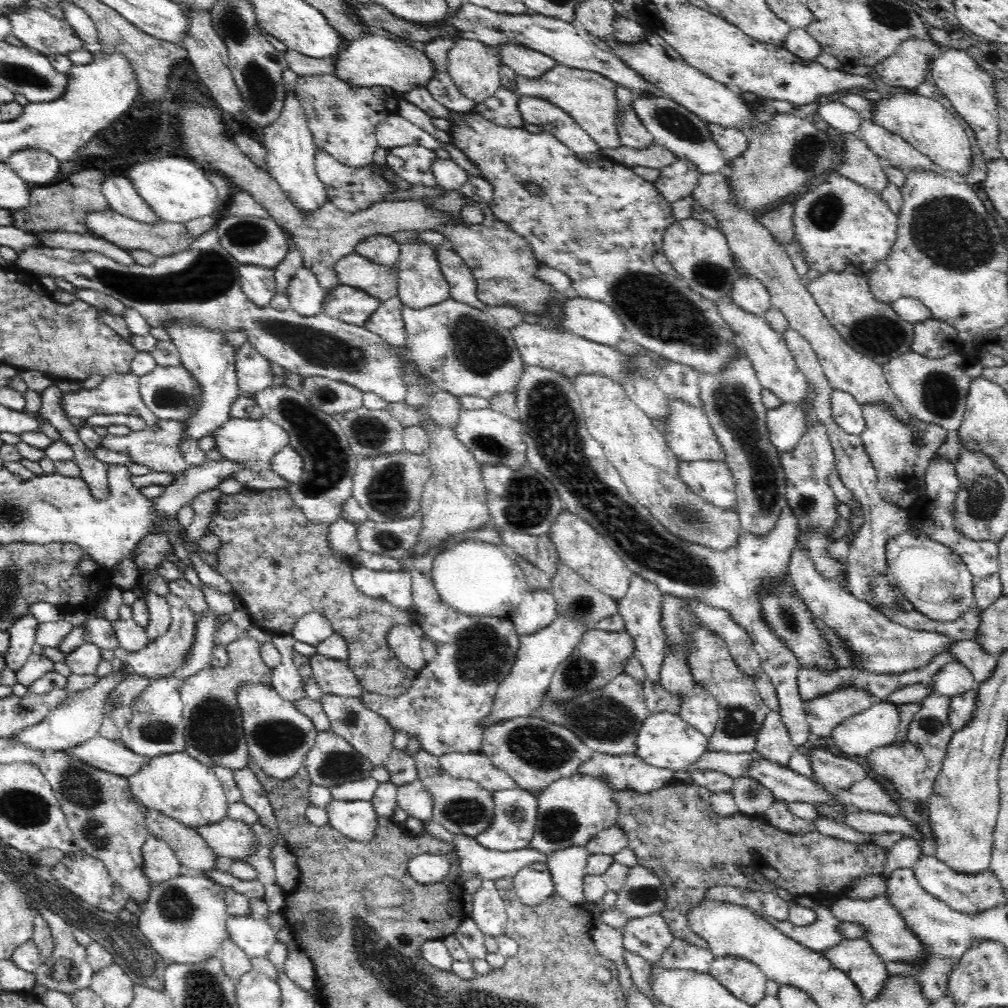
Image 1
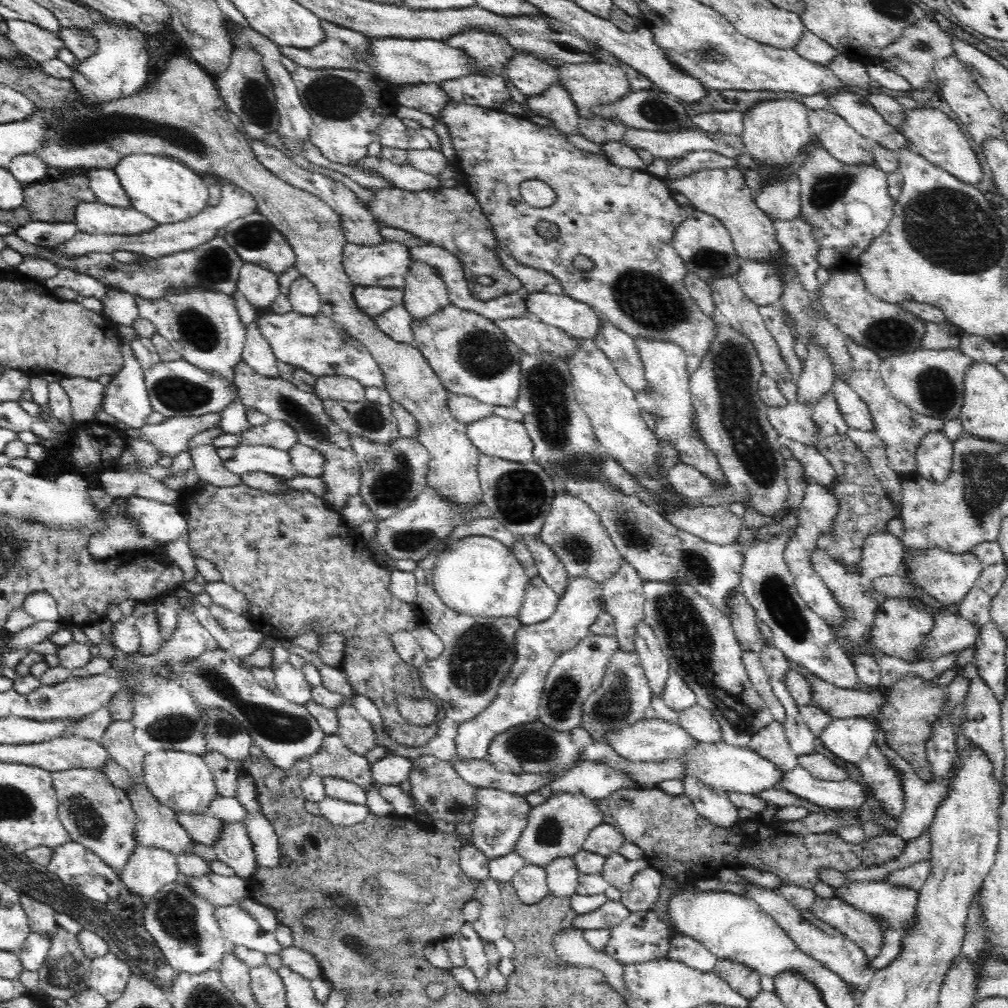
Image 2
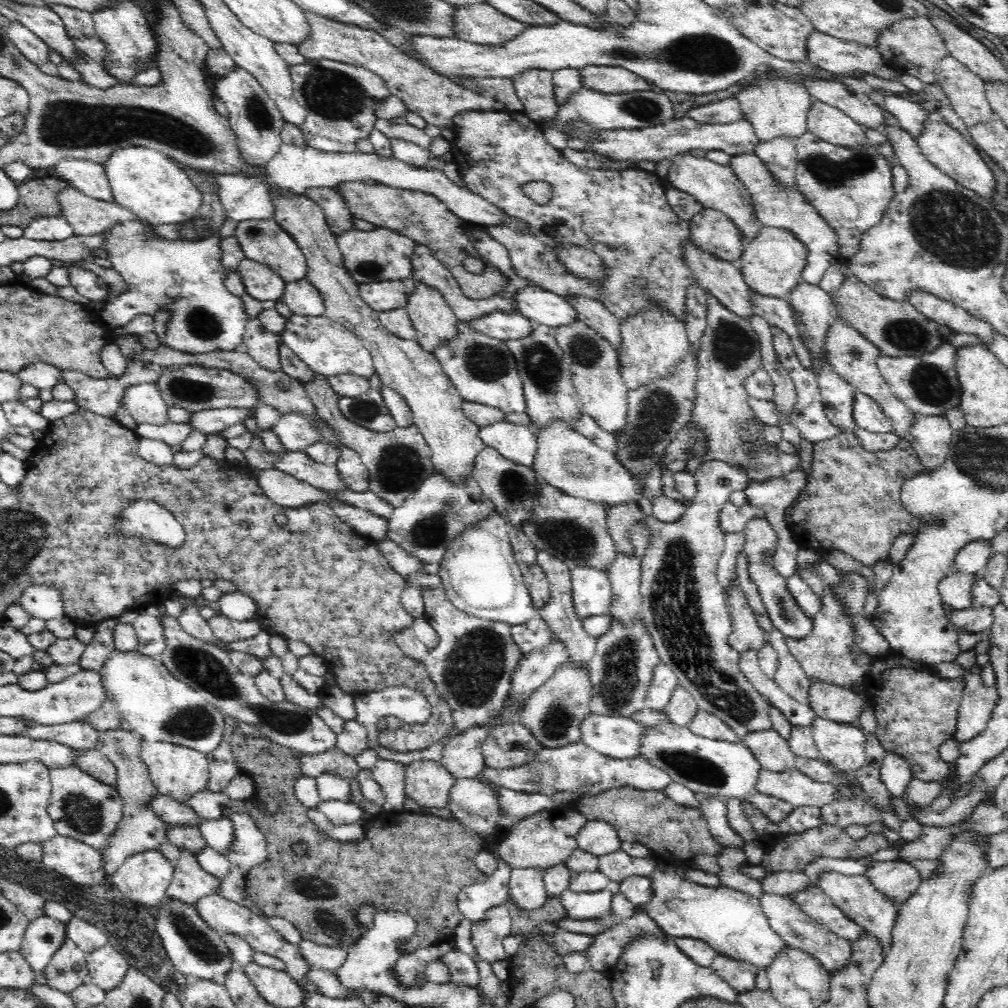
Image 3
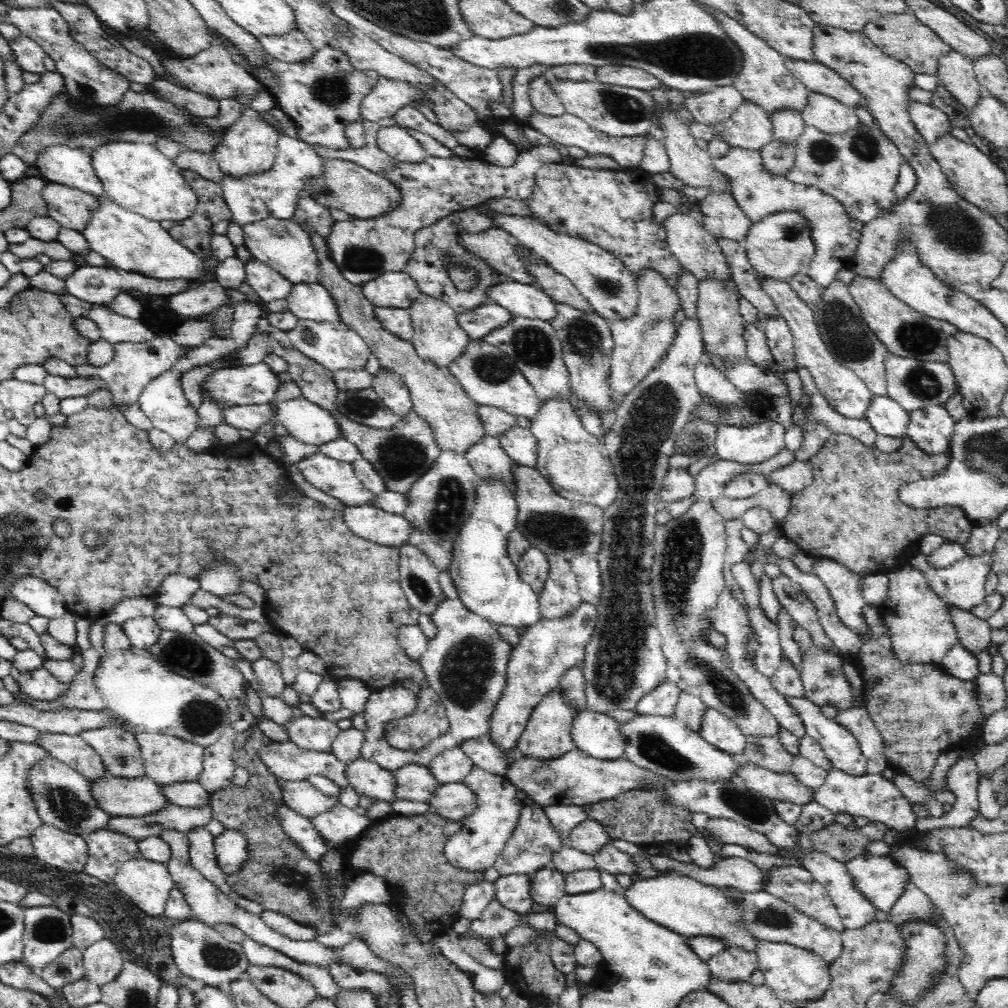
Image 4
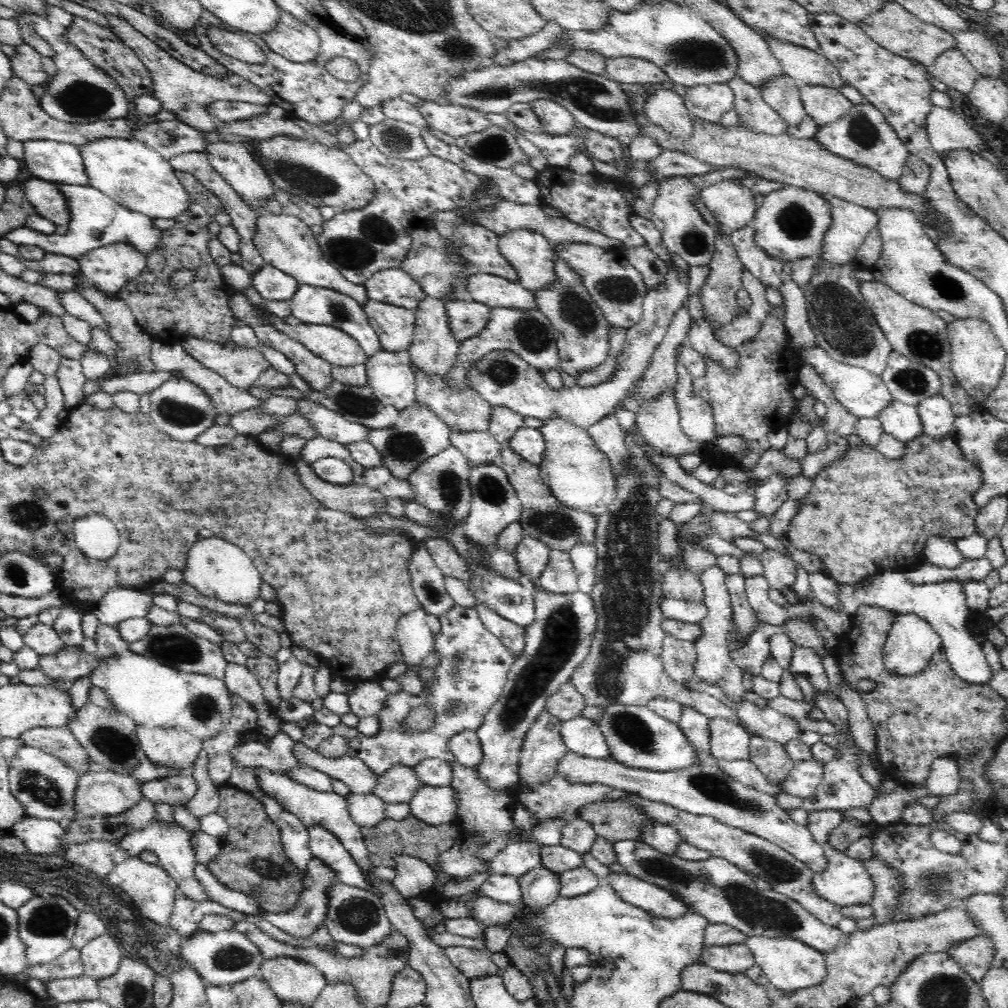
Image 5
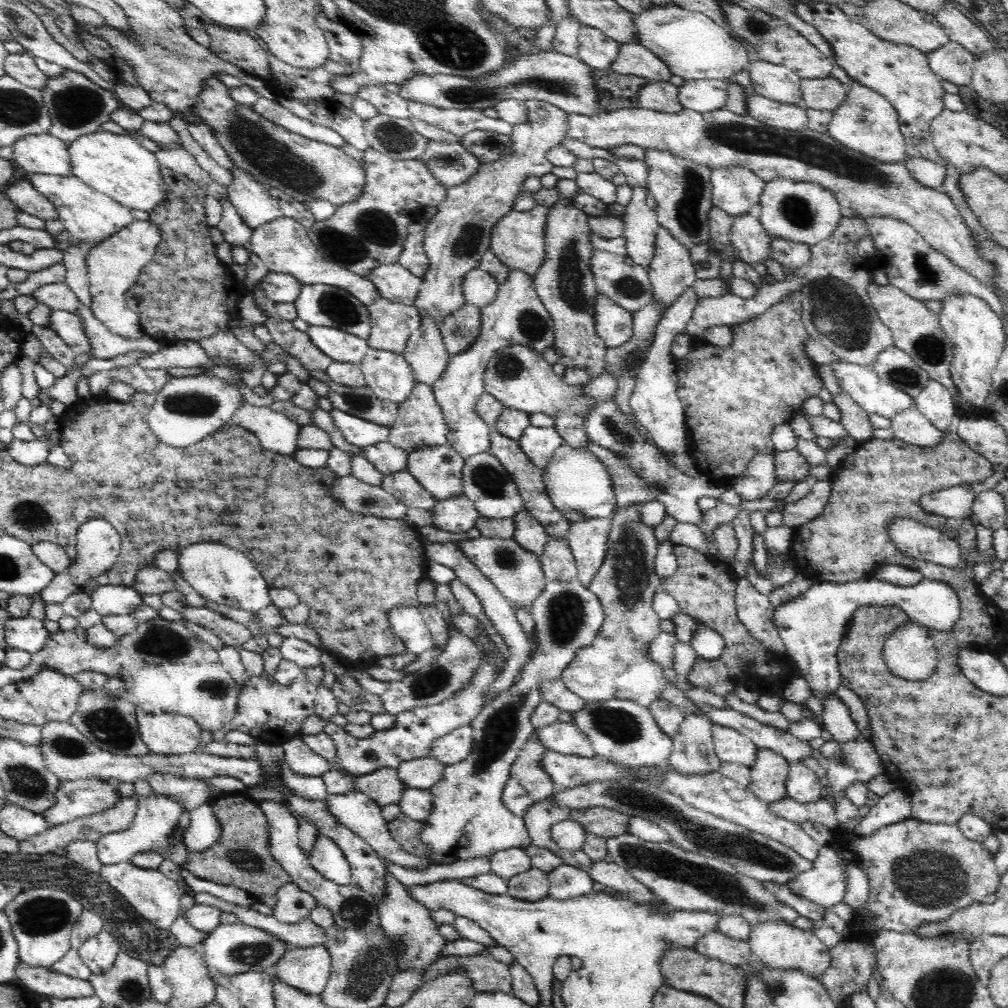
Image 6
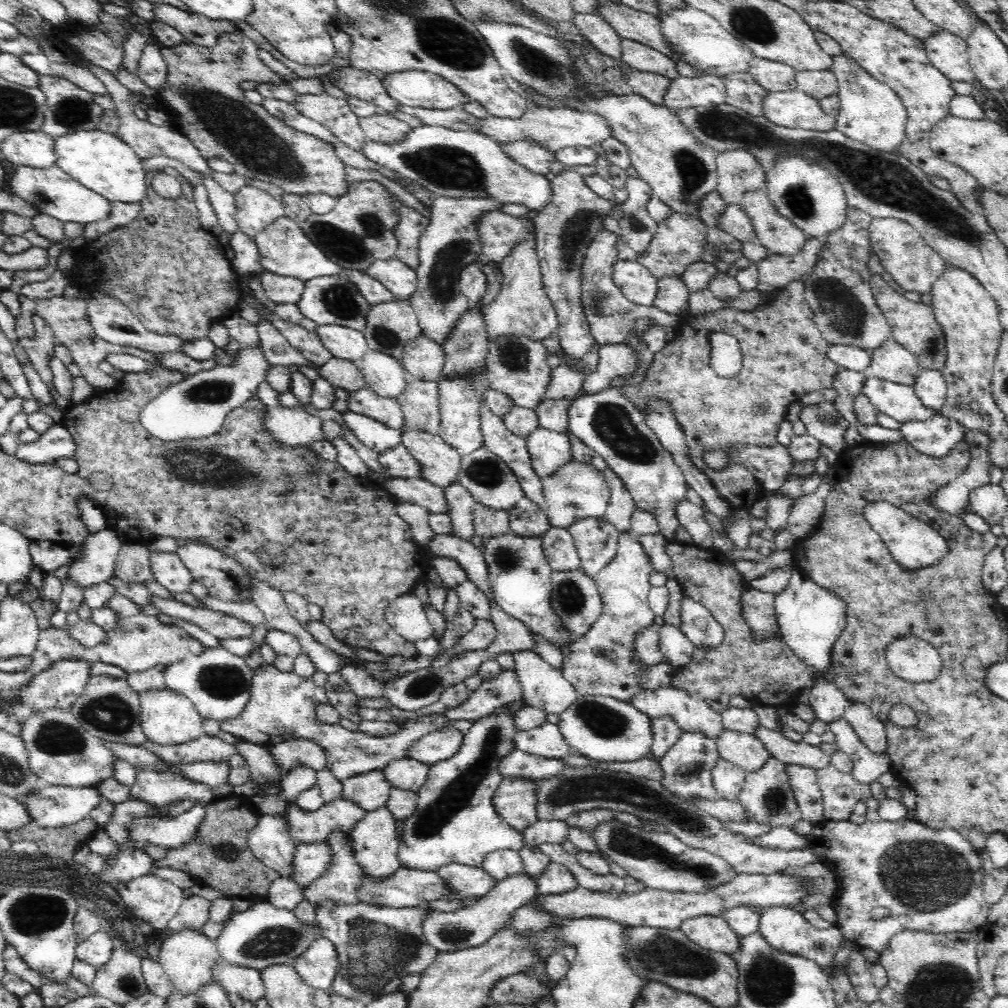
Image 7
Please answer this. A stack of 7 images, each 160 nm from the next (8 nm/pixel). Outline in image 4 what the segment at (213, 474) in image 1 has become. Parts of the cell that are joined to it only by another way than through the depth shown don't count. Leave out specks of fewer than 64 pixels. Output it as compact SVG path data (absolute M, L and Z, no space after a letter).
M316 454L299 464L304 477L316 488L324 490L347 506L374 506L376 496L363 486L352 463Z

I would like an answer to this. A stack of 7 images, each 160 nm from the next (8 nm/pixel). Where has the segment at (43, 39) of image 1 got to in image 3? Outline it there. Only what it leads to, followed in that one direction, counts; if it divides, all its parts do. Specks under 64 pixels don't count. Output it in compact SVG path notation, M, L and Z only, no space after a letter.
M14 21L7 27L7 33L11 44L18 48L18 51L30 60L30 63L41 67L49 61L48 56L50 56L51 49L46 47L43 40L30 32L29 28Z

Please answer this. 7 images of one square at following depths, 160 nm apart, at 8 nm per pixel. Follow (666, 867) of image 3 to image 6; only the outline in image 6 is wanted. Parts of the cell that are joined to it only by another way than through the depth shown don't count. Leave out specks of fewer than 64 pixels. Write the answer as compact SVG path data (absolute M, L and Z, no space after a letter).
M592 861L588 872L593 881L627 894L633 903L654 900L652 892L639 884L626 869L615 862Z

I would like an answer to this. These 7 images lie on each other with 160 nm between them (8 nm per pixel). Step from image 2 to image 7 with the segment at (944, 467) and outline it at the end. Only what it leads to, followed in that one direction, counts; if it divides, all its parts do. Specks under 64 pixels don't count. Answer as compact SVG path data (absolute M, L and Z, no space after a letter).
M921 369L913 388L925 406L941 410L945 404L948 387L941 370Z

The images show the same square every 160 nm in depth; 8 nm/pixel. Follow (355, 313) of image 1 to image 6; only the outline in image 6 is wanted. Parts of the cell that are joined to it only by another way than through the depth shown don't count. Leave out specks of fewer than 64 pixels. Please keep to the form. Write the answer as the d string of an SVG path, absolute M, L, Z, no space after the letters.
M399 262L379 264L368 274L380 296L402 304L413 305L421 285L421 278Z

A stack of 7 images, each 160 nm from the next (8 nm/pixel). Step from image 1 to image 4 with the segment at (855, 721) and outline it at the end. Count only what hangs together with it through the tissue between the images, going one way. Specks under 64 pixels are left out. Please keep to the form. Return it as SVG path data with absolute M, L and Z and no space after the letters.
M784 696L788 704L800 715L806 732L822 745L834 769L866 777L867 758L862 754L858 741L834 719L822 714L821 708L806 698Z

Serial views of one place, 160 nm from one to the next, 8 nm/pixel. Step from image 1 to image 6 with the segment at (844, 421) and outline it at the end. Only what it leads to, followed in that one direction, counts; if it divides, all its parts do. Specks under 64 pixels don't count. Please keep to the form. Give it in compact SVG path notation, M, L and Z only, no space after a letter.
M917 408L901 412L891 420L895 438L922 448L934 448L942 444L949 431L942 431L923 416Z

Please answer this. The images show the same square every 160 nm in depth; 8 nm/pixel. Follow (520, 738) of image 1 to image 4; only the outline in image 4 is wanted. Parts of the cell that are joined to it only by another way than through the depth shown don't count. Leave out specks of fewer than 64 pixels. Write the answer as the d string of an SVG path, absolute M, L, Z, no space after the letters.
M489 736L469 738L459 744L459 749L470 759L471 764L479 766L490 774L502 776L508 770L508 761L503 754L495 748Z

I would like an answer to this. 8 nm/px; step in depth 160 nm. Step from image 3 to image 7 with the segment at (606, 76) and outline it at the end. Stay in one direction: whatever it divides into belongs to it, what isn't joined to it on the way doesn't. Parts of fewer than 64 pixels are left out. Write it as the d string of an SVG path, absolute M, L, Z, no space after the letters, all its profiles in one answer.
M623 38L622 52L621 61L627 69L654 72L669 79L678 78L678 70L674 62L650 45L642 44L637 40Z

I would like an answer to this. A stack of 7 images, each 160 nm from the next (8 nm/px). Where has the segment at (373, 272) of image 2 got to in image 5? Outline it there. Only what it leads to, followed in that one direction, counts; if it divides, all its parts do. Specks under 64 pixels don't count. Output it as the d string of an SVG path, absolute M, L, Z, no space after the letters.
M298 117L292 119L300 128L314 135L313 140L346 149L374 183L374 198L366 206L336 213L322 223L322 232L316 235L320 256L350 282L362 284L379 270L401 267L411 247L412 231L424 226L432 213L453 211L474 200L481 184L481 177L435 154L420 160L392 157L380 152L370 140L344 145L336 135L328 134L318 125Z

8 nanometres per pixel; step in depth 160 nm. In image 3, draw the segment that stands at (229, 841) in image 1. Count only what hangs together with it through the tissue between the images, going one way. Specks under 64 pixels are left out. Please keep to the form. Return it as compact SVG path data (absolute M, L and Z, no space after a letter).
M158 791L150 796L147 808L168 825L191 825L192 823L201 822L186 802L180 802Z

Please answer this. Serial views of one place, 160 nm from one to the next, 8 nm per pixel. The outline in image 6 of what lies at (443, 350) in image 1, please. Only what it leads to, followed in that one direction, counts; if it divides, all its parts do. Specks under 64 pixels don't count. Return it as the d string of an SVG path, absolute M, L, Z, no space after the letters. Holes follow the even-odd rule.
M662 225L657 230L655 251L647 271L652 283L652 298L666 308L697 279L690 248ZM526 343L513 344L499 348L488 362L484 374L485 392L493 396L505 407L534 414L545 412L557 420L558 433L570 448L585 448L591 451L589 439L584 433L584 414L596 400L608 400L618 390L616 379L607 372L598 378L589 380L586 385L572 387L564 384L559 375L554 373L553 365L546 361L542 351L538 351Z

